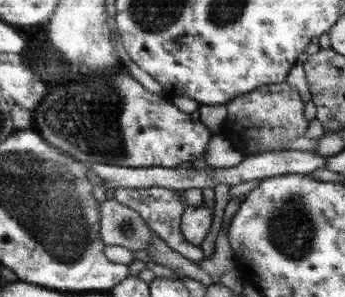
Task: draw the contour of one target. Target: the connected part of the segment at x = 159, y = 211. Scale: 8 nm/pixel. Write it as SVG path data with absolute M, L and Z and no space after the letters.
M122 187L114 189L114 198L123 205L132 207L139 212L154 233L156 233L171 249L177 250L187 259L197 263L204 257L203 250L199 246L194 246L190 241L185 239L180 228L182 213L184 212L184 203L178 194L178 190L166 187L150 187L131 189L130 187Z

